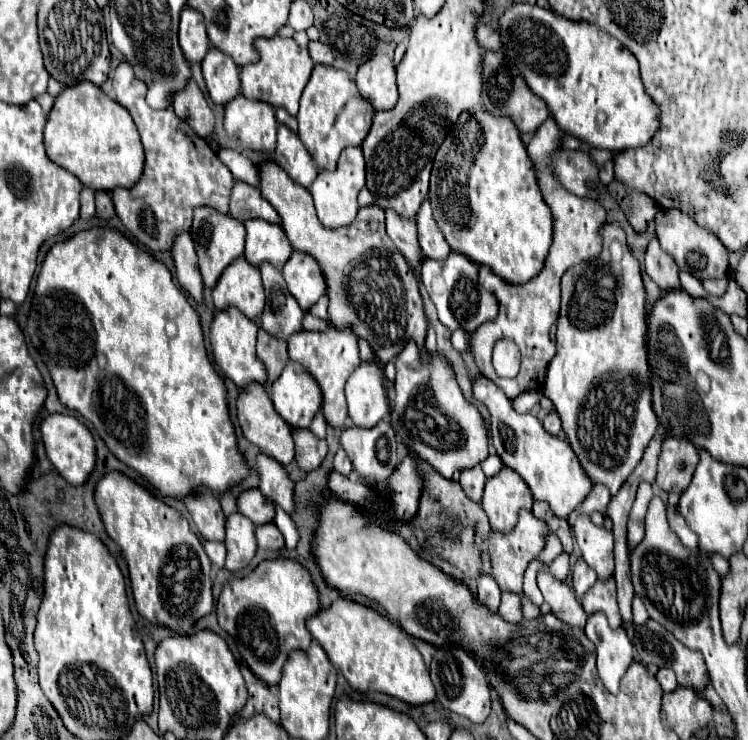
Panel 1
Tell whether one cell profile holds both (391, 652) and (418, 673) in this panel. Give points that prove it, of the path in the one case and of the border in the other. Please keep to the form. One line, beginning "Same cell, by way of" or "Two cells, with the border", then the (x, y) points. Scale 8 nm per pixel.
Same cell, by way of (416, 657)

